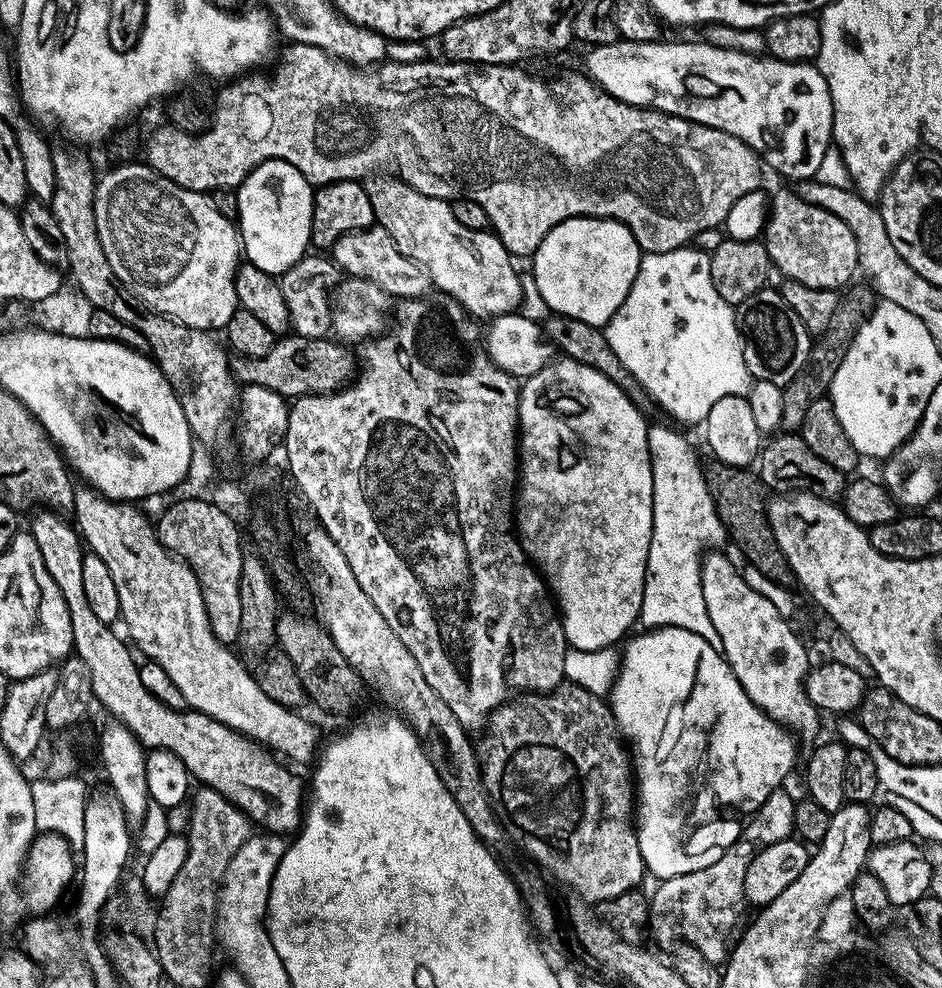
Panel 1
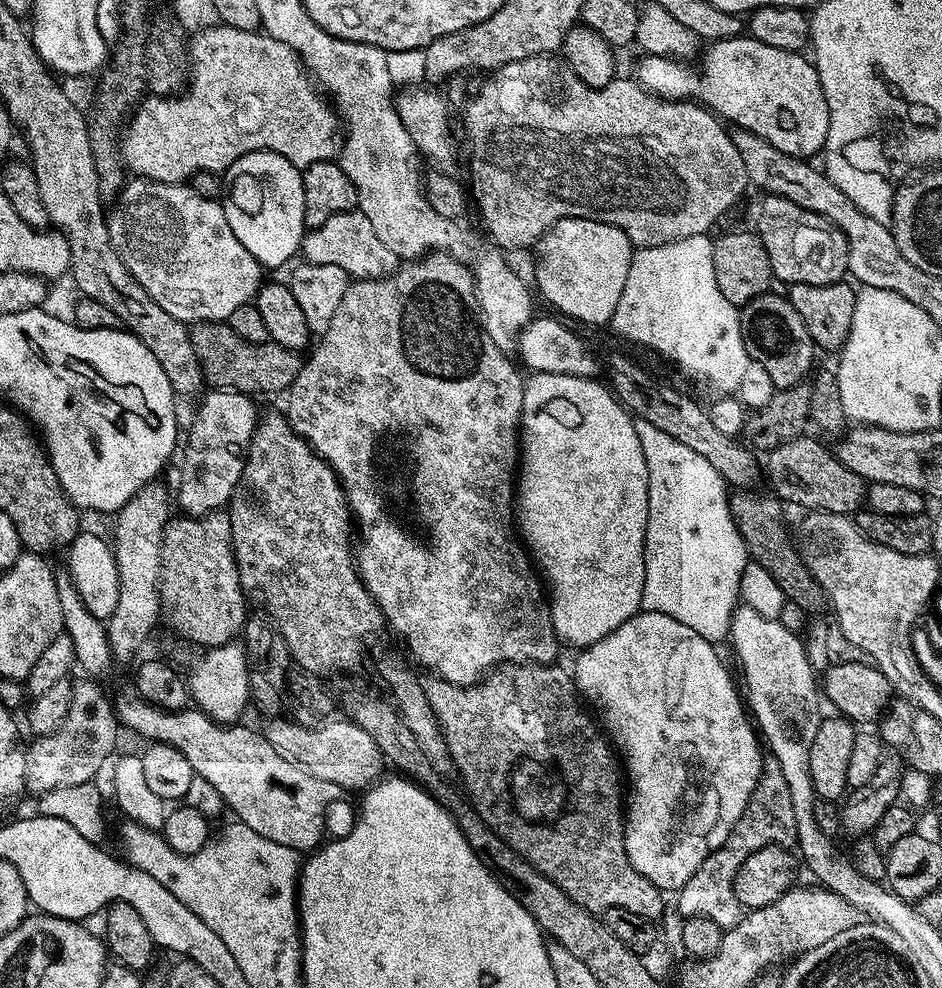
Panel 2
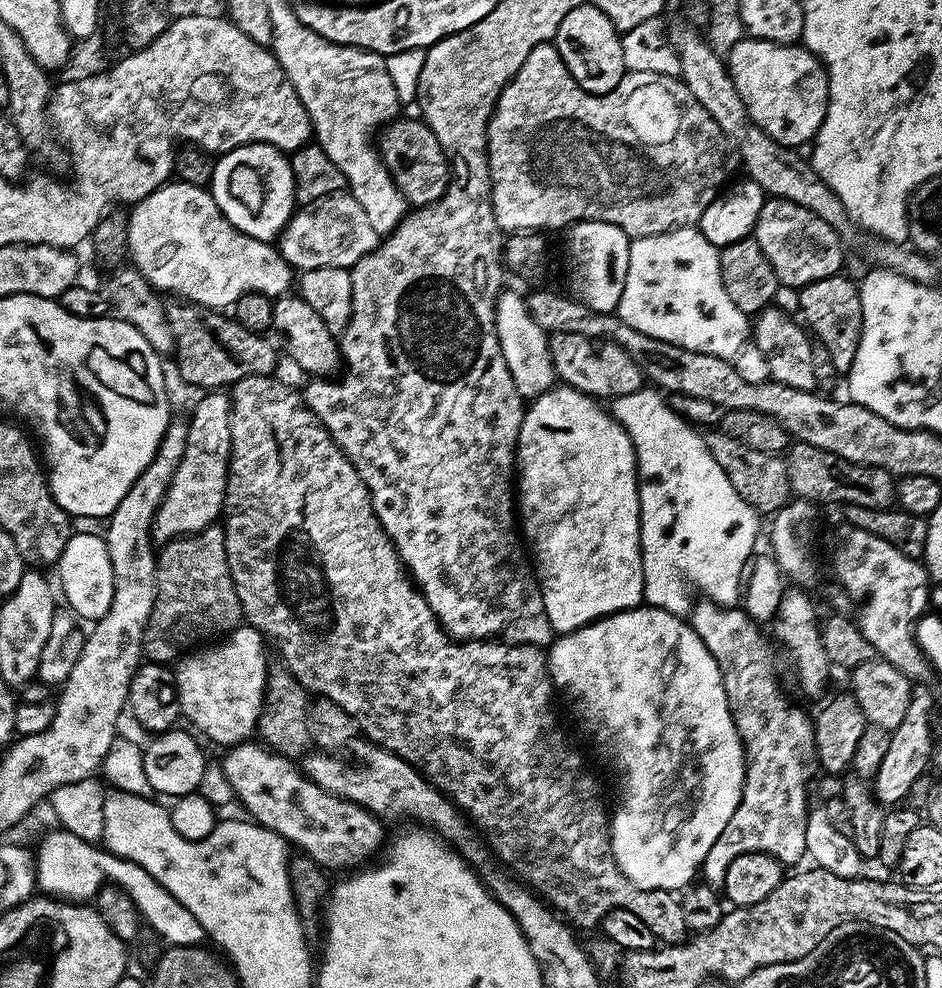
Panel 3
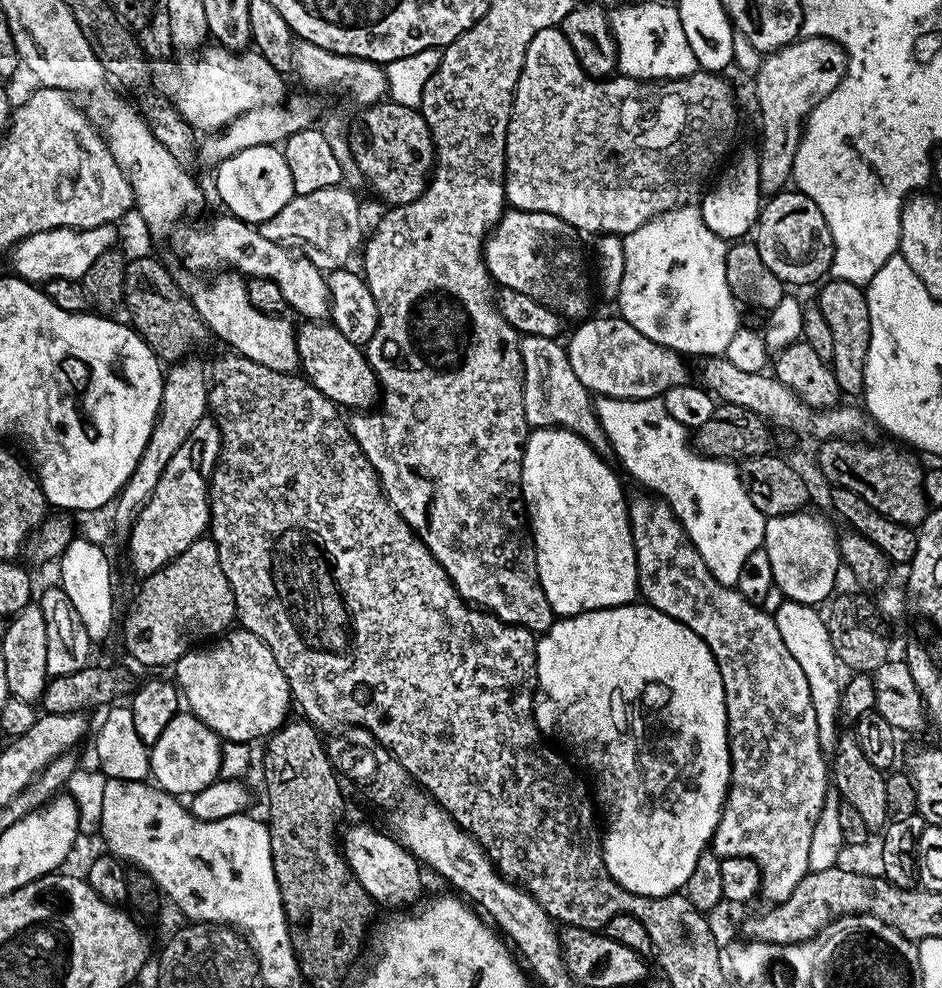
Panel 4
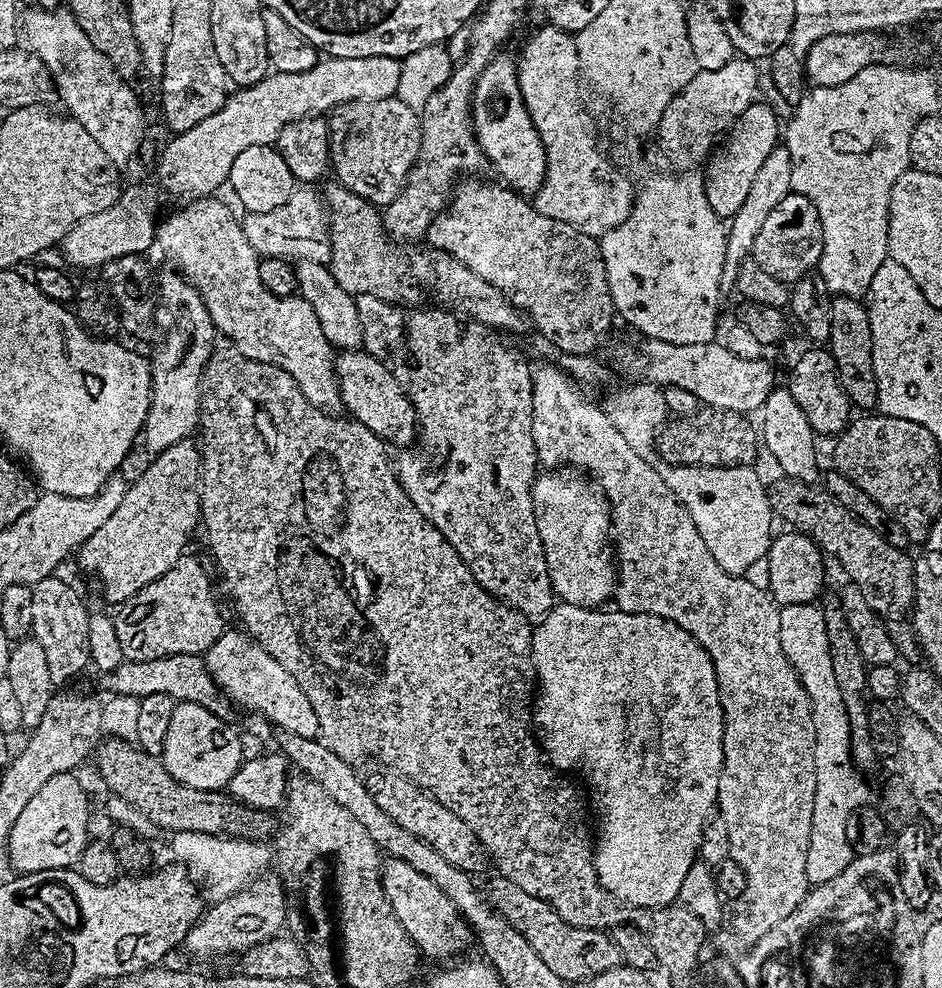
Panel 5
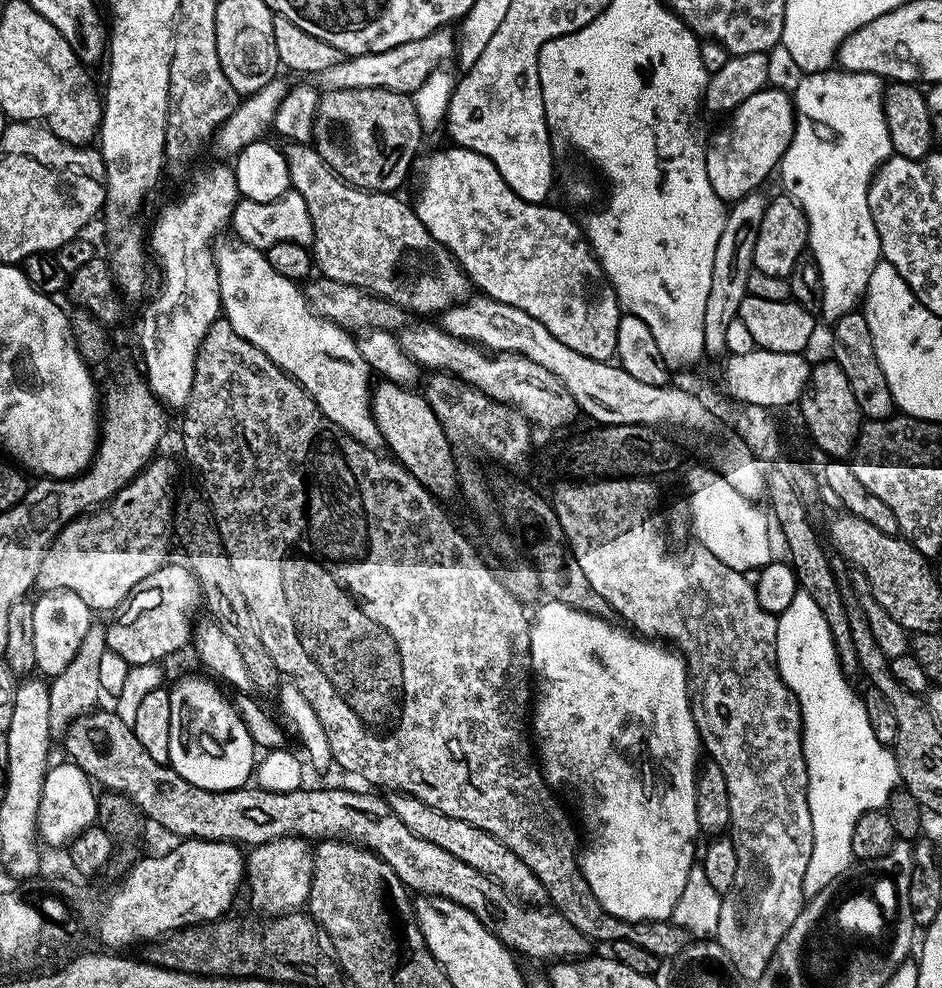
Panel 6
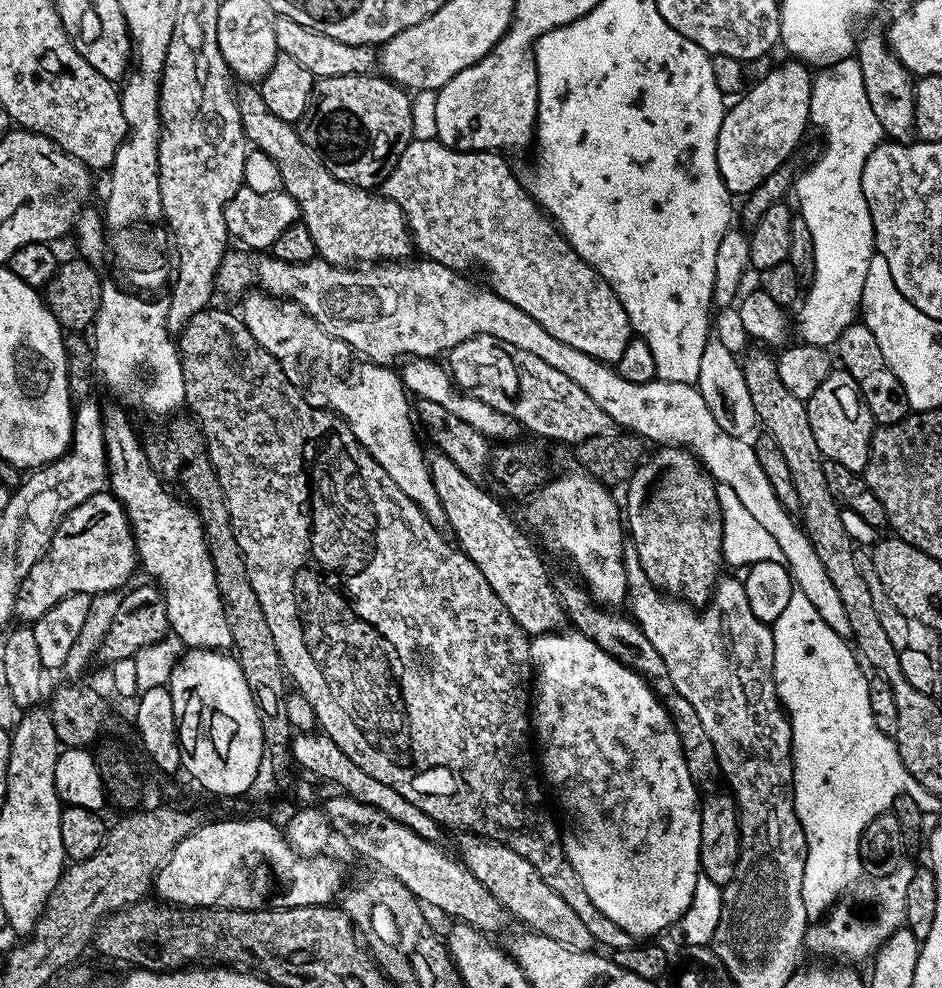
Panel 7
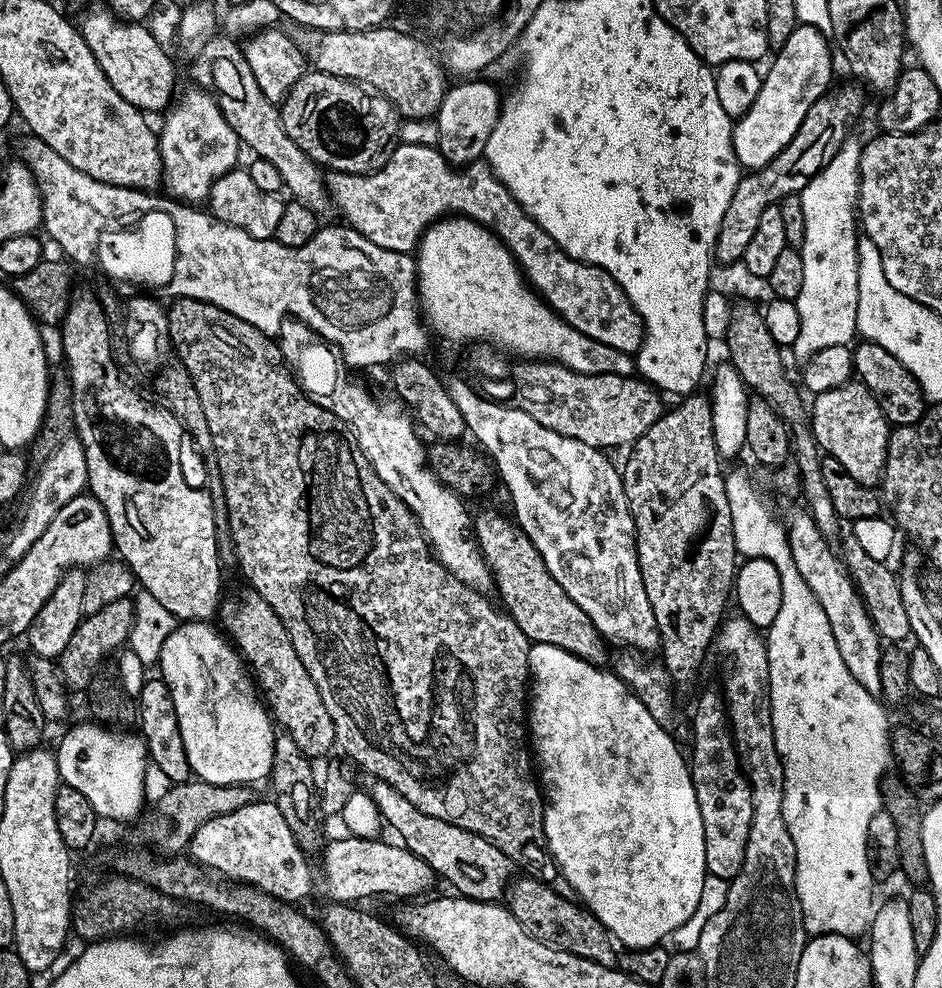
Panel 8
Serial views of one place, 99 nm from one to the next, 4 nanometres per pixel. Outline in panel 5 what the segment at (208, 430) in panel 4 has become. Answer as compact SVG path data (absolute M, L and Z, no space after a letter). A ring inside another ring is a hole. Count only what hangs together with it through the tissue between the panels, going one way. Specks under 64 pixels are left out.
M191 439L170 446L165 452L157 452L151 457L152 465L129 486L120 500L120 505L112 508L110 518L101 529L95 530L90 538L86 538L78 549L80 564L88 572L93 572L104 583L104 596L119 606L129 600L142 586L154 582L166 570L174 566L174 562L185 555L188 535L198 528L200 515L200 464L201 449Z

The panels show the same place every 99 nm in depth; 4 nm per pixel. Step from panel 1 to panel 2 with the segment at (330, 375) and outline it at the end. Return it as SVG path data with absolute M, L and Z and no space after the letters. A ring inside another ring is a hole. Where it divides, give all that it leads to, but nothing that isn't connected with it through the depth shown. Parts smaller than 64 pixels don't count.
M201 320L190 328L194 354L200 363L204 375L204 383L209 389L225 392L280 392L287 393L289 386L298 378L298 370L302 363L297 353L291 352L271 342L255 344L246 342L246 338L238 338L234 330L226 322L218 320Z

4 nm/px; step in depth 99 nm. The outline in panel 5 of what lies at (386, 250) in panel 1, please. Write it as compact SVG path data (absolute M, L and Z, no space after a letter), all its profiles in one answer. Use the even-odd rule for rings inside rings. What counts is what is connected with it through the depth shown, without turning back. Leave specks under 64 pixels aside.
M312 186L293 187L290 198L274 210L244 212L242 216L246 242L254 246L257 256L281 256L283 260L309 260L328 264L332 258L328 213L321 193Z

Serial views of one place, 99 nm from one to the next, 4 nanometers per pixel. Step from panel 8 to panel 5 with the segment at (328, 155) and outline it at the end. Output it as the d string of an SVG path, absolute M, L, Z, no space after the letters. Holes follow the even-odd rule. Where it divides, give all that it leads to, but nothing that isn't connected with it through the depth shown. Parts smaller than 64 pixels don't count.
M393 98L362 102L355 100L349 104L340 104L333 108L327 117L328 122L328 154L330 168L335 179L354 194L358 194L371 204L386 206L398 198L400 188L408 177L409 170L414 166L420 149L420 117L406 102Z

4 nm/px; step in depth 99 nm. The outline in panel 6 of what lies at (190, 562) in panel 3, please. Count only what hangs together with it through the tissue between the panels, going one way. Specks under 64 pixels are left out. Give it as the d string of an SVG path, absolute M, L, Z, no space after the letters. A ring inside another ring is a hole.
M165 562L150 578L142 578L140 587L115 609L116 620L107 621L107 651L126 658L130 666L164 662L167 656L189 647L196 611L202 608L200 583L183 563L172 563Z

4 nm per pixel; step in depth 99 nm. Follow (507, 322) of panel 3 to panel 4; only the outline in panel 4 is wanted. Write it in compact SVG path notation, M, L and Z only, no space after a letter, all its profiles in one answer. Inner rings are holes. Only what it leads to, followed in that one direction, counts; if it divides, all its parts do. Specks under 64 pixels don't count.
M526 336L520 341L522 354L522 402L529 429L568 428L581 436L591 448L608 448L608 439L596 417L593 397L587 388L578 382L578 374L570 370L568 349L559 339L541 336Z

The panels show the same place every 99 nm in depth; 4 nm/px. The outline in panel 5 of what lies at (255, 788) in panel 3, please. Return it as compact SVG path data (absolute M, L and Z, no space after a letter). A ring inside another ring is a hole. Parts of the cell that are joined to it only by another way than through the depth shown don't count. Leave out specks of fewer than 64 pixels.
M385 859L380 870L380 881L398 922L402 922L406 934L410 934L425 957L433 956L436 960L444 960L440 962L448 962L459 957L459 952L468 943L473 943L472 929L460 916L454 902L430 878L414 870L413 866L400 859Z

